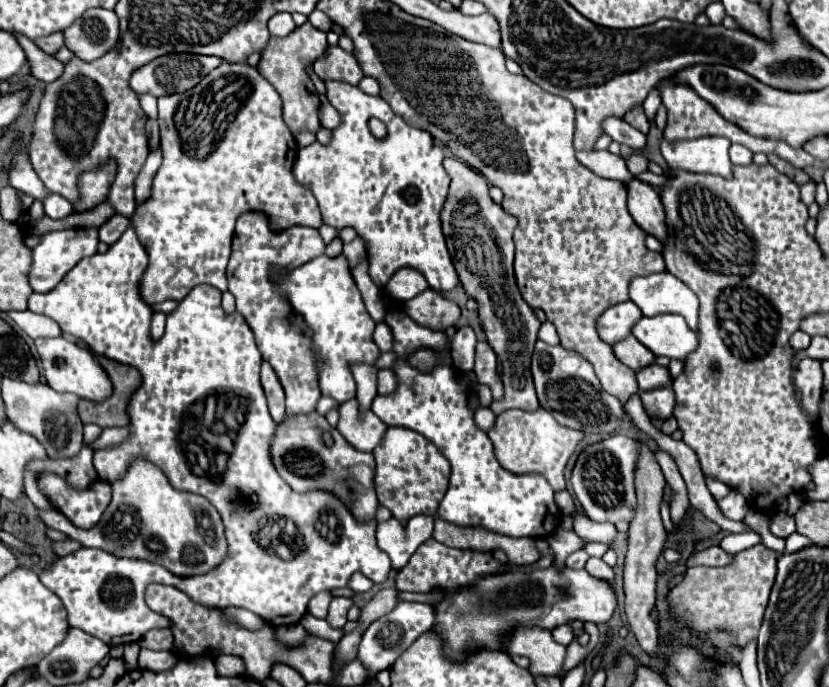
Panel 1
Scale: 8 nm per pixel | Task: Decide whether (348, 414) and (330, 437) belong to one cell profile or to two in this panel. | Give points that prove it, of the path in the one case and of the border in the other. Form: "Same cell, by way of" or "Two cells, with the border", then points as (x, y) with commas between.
Two cells, with the border (336, 428), (343, 436), (346, 437), (346, 440), (352, 446), (354, 446), (354, 448), (357, 448), (362, 452), (373, 453)

